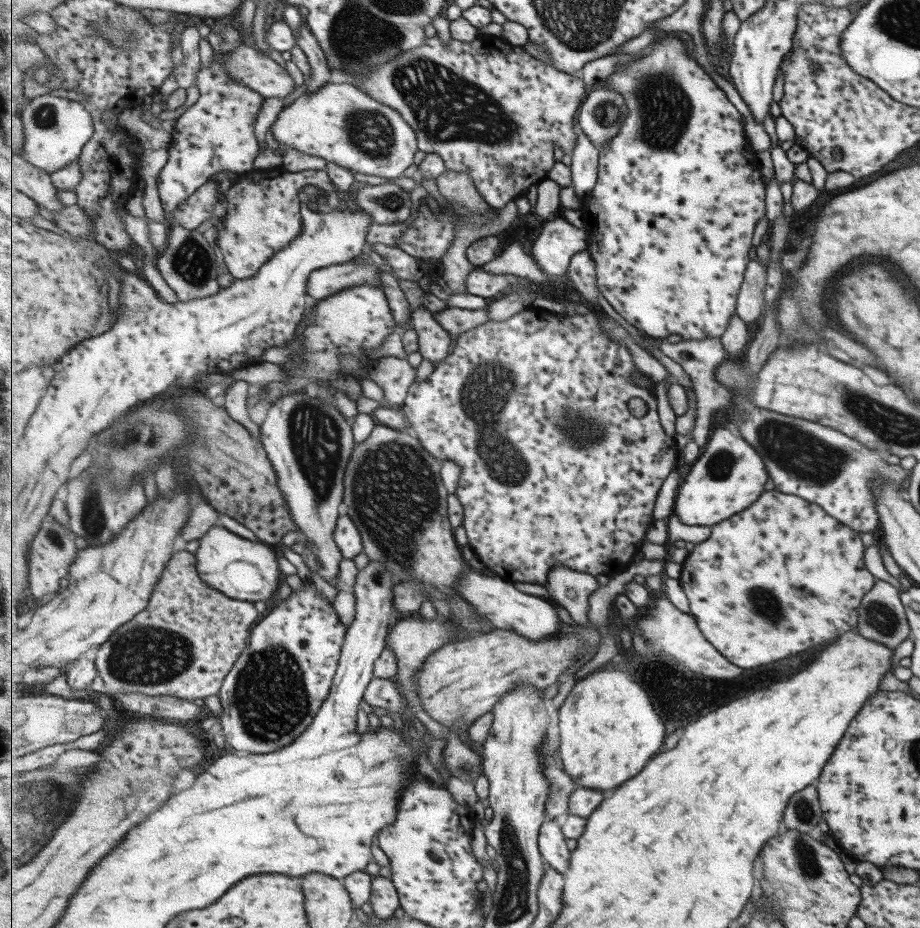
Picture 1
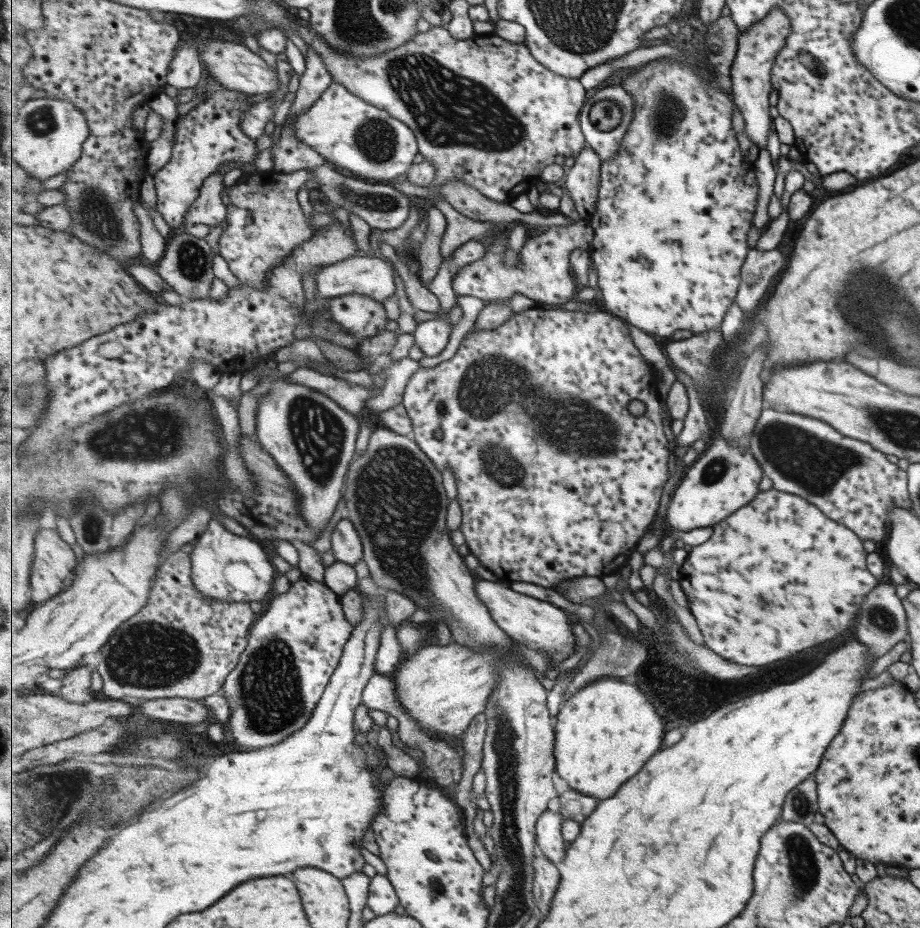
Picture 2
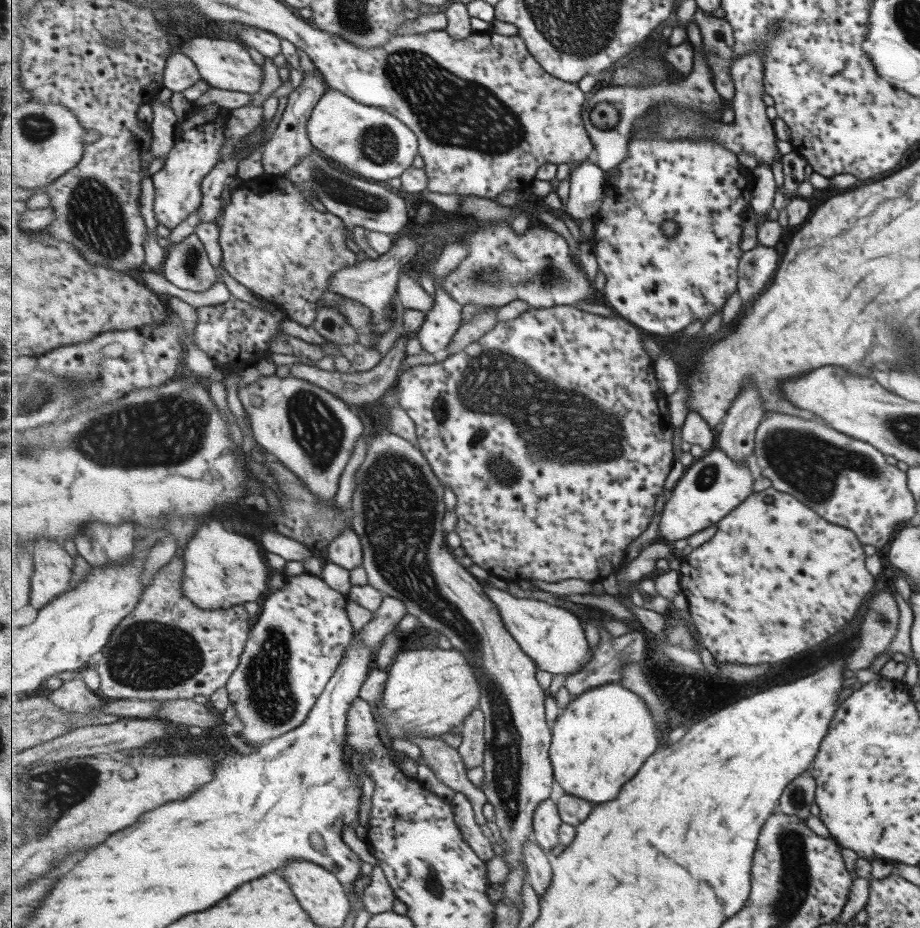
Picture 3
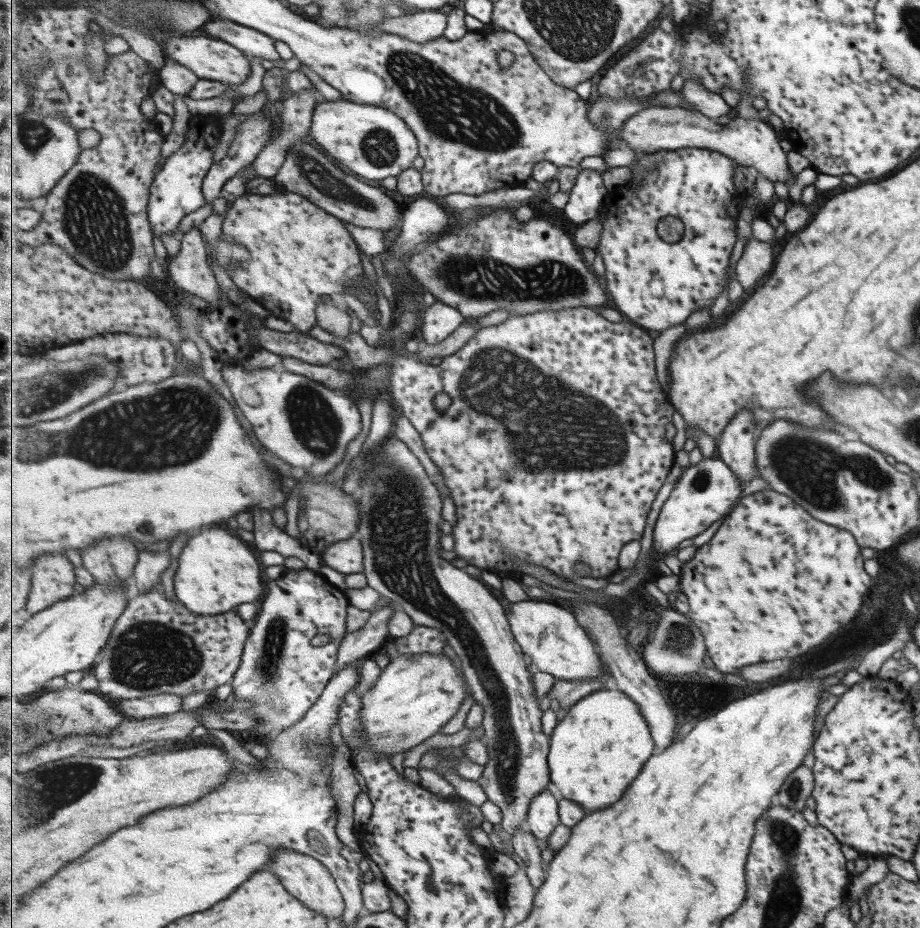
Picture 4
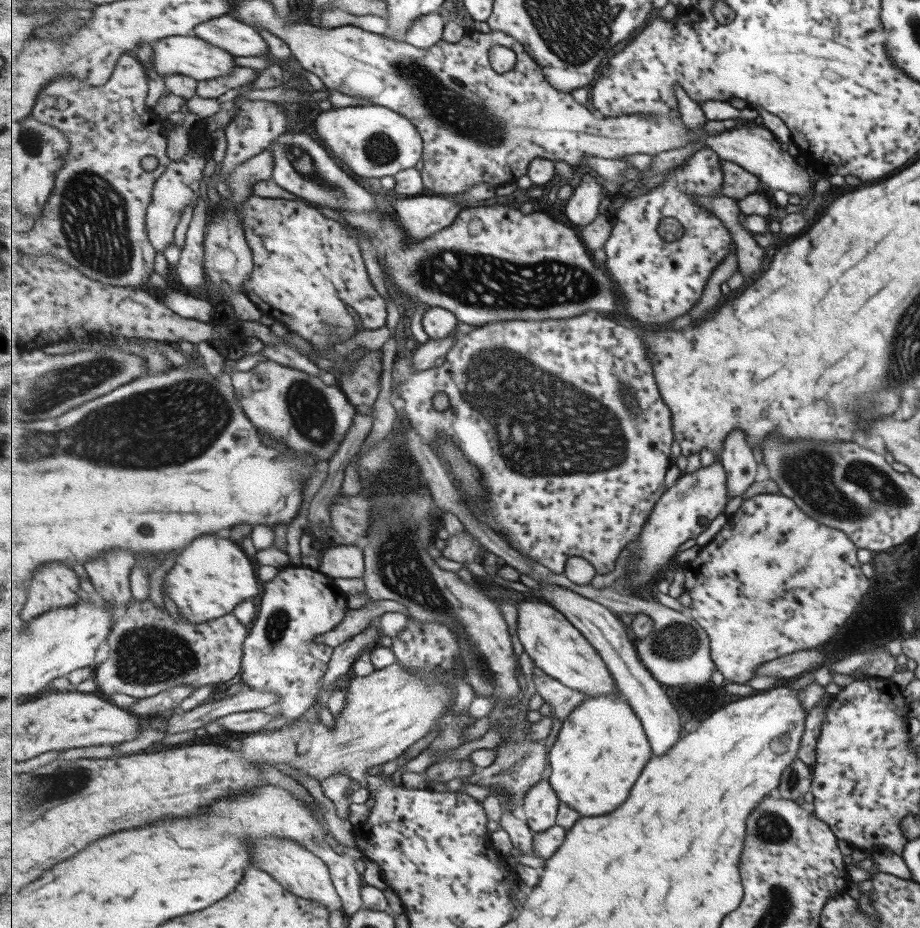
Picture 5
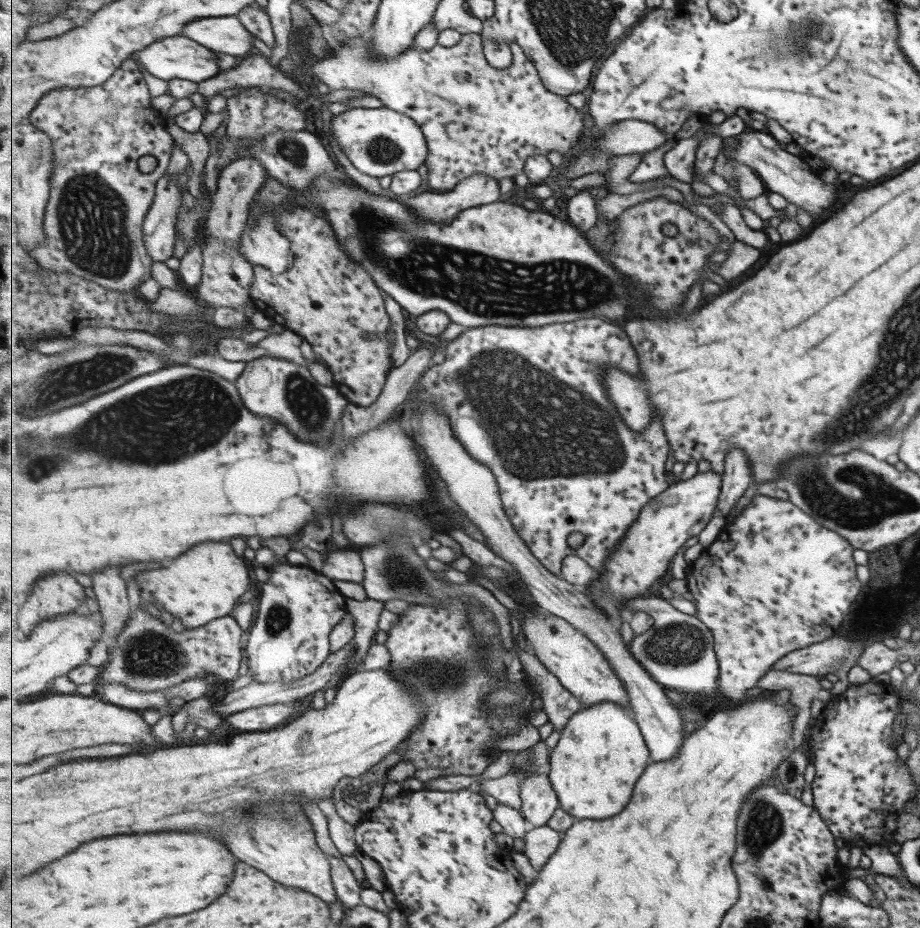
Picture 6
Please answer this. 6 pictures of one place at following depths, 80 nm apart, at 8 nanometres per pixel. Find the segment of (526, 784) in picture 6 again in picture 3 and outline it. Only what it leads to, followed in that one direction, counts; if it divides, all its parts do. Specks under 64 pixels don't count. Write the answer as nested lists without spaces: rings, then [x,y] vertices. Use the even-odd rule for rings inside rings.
[[[547,799],[541,803],[533,817],[535,841],[543,851],[555,850],[560,842],[560,828],[564,824],[559,810],[558,802]]]

